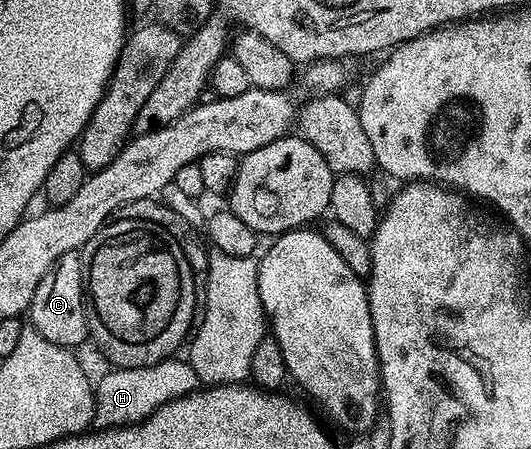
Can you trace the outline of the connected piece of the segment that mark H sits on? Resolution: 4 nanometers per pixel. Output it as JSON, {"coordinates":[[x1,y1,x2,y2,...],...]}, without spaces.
{"coordinates":[[184,358,163,359,151,366,122,367,108,370,95,383,94,421,96,430,124,427,147,419,163,404,198,390,199,378]]}

